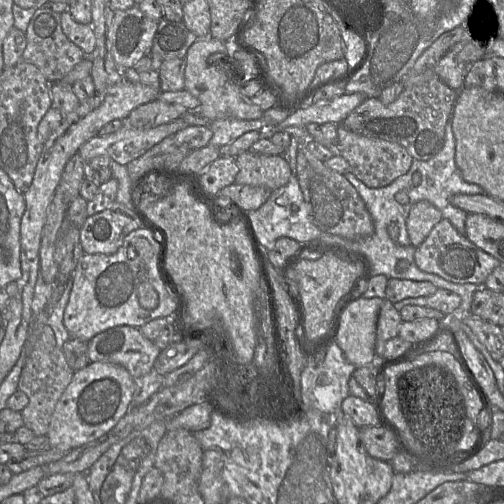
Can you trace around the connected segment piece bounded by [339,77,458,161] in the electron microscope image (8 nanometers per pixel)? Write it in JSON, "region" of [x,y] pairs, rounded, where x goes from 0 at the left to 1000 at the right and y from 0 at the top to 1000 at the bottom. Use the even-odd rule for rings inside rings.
{"region":[[[857,153],[837,167],[804,173],[794,190],[770,208],[762,208],[752,194],[728,194],[673,248],[720,270],[786,282],[800,290],[821,317],[847,319],[859,313],[881,288],[883,252],[907,192],[909,185],[877,163],[871,153]]]}

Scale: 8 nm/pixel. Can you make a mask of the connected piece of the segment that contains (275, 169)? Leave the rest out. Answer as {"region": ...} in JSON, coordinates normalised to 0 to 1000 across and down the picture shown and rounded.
{"region":[[[490,298],[466,315],[474,329],[466,363],[474,367],[544,379],[567,367],[579,347],[573,321],[560,308],[508,306]]]}

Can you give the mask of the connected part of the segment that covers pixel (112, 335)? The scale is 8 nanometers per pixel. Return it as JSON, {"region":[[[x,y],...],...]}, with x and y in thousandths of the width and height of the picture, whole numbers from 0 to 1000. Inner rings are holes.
{"region":[[[232,647],[187,667],[175,679],[175,710],[179,718],[212,718],[248,730],[262,750],[294,742],[306,726],[317,692],[286,669],[274,651],[262,647]]]}

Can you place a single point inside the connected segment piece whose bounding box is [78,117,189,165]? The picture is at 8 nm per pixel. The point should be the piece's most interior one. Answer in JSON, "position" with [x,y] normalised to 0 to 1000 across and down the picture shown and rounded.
{"position":[254,284]}

